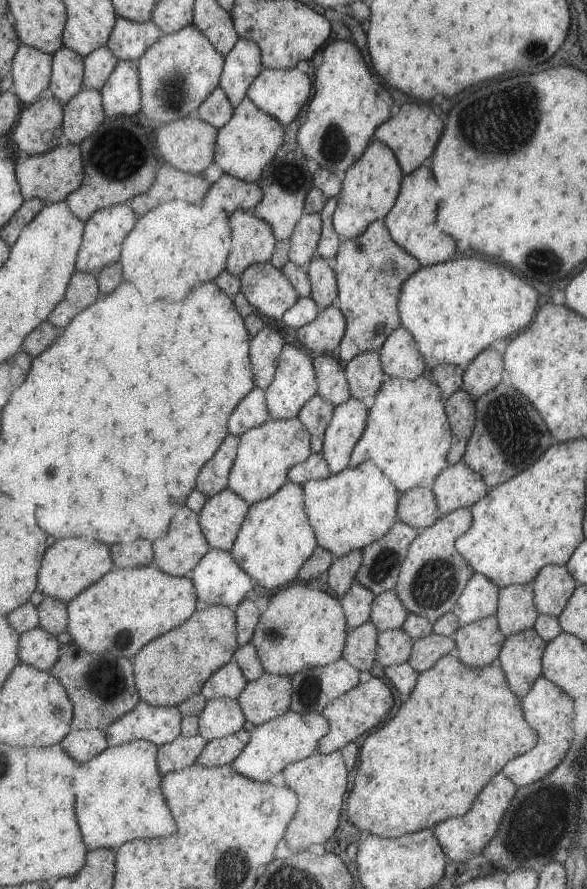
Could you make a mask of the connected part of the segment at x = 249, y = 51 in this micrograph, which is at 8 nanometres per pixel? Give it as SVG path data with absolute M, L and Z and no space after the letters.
M239 38L235 41L233 48L230 48L230 51L224 56L224 65L218 85L232 107L241 102L253 79L263 70L260 56L257 44Z

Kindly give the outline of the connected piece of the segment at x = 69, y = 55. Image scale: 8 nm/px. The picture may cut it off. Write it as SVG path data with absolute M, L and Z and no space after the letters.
M61 47L52 54L52 67L48 84L52 96L62 105L83 89L84 66L82 56Z

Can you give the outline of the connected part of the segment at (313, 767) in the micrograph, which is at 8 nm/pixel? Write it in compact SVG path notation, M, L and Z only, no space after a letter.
M315 750L311 756L283 768L284 784L293 790L298 800L297 810L287 823L283 835L289 848L305 850L310 844L323 844L335 832L341 816L343 794L347 790L348 773L340 750L326 755Z

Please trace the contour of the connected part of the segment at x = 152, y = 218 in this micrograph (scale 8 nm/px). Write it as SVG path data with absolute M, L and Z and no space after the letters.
M172 200L157 205L136 219L133 230L122 240L119 263L122 277L135 284L145 302L155 302L157 298L181 300L193 286L213 280L213 276L224 269L231 247L228 216L213 216L209 208L201 208L200 204Z

